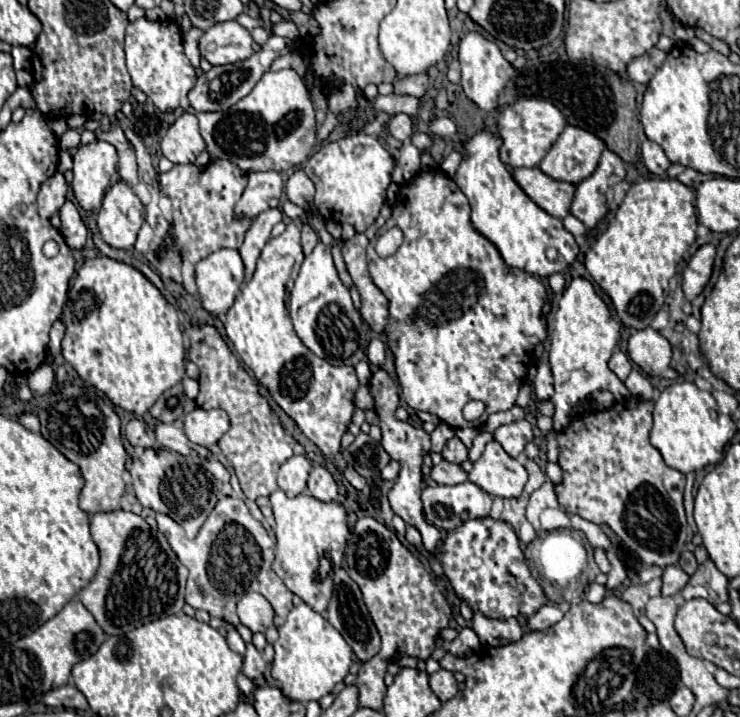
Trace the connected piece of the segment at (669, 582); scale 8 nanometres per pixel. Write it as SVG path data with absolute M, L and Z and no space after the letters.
M678 565L666 567L662 573L662 597L676 595L688 583L688 579L690 577Z

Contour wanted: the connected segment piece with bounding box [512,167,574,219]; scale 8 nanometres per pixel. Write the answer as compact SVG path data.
M538 167L532 169L512 169L516 183L522 191L546 213L552 217L566 217L568 207L572 203L574 187L570 183L560 183L548 175L544 175Z

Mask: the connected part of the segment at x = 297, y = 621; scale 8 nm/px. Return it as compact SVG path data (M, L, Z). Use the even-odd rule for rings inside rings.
M300 603L288 613L286 623L278 631L280 637L274 643L276 655L272 661L272 677L278 681L288 701L318 701L328 695L336 683L344 681L352 665L352 649L320 613Z

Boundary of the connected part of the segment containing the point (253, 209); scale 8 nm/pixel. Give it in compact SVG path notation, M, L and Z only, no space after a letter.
M278 171L248 173L248 185L240 203L236 205L238 215L260 215L262 211L278 207L282 195L282 175Z

